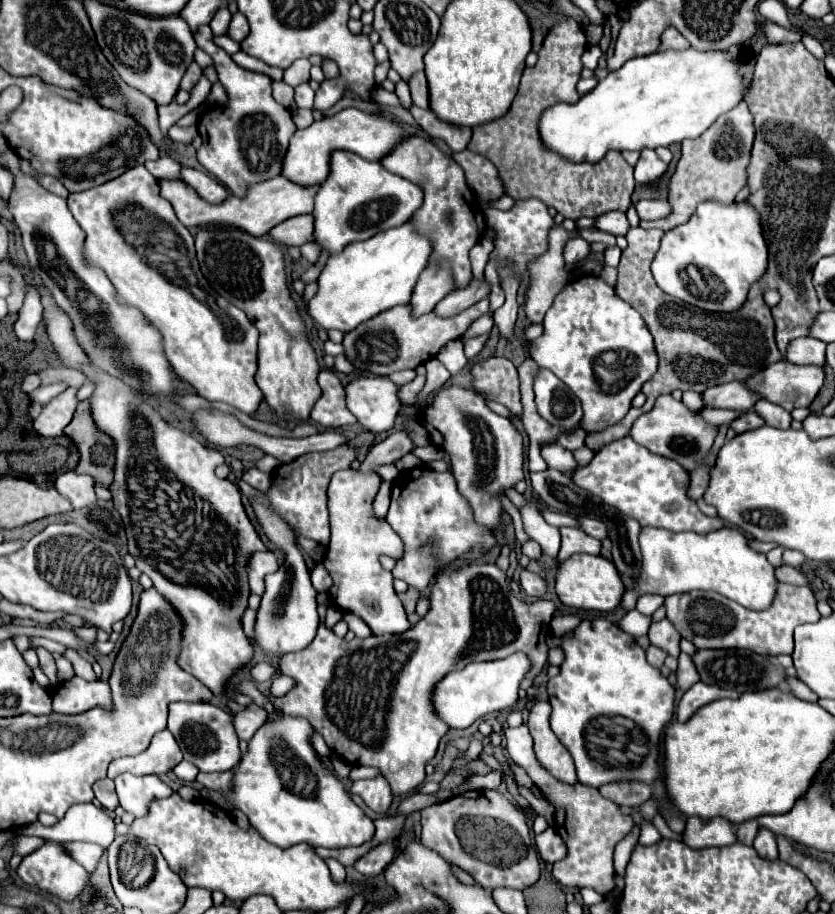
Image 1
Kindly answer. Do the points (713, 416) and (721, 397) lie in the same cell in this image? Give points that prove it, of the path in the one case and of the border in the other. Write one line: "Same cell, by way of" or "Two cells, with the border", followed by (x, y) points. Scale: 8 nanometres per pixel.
Two cells, with the border (705, 407), (745, 411)

